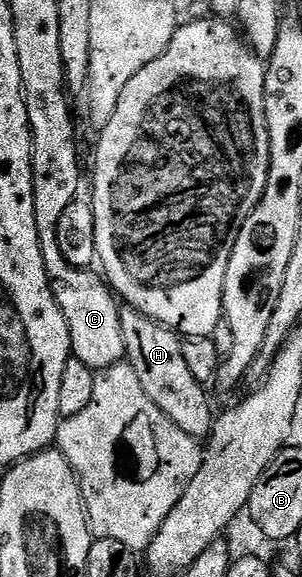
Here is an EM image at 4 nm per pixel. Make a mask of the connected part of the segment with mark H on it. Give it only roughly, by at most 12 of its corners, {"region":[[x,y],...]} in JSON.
{"region":[[136,310],[119,315],[141,388],[196,440],[213,425],[183,338]]}

